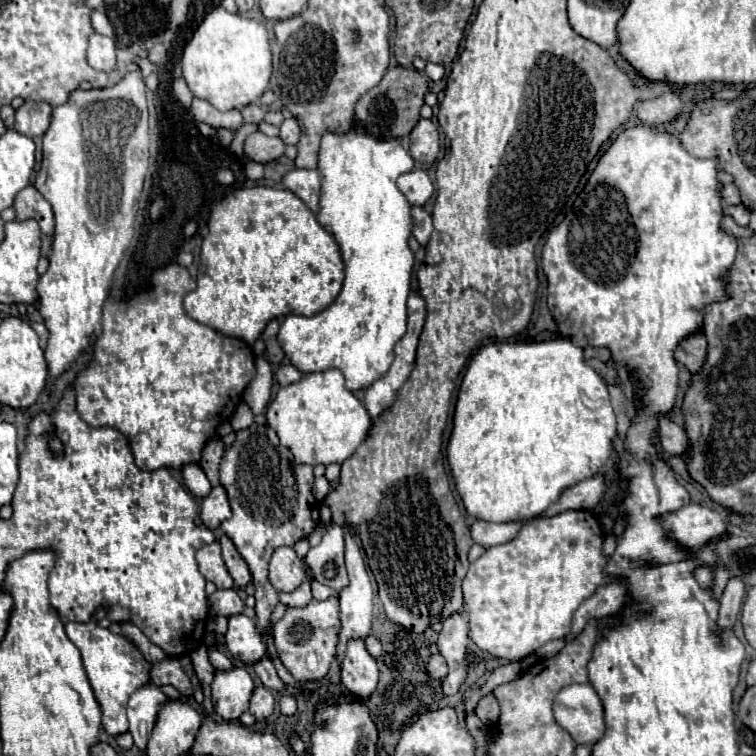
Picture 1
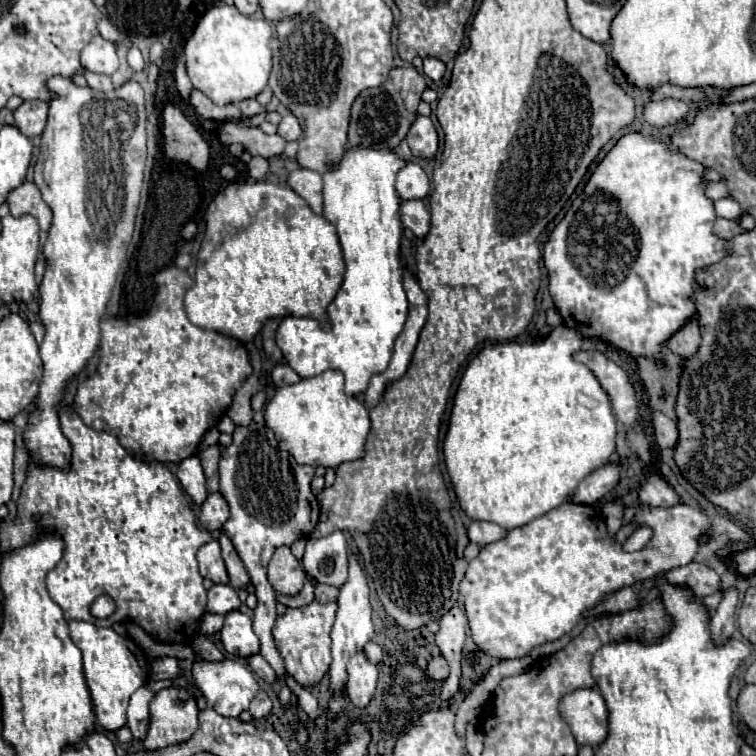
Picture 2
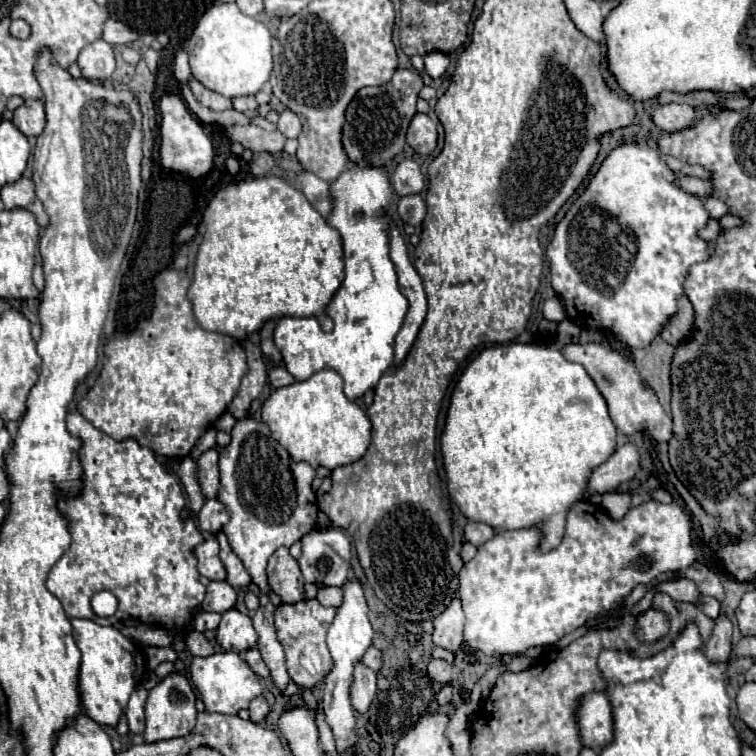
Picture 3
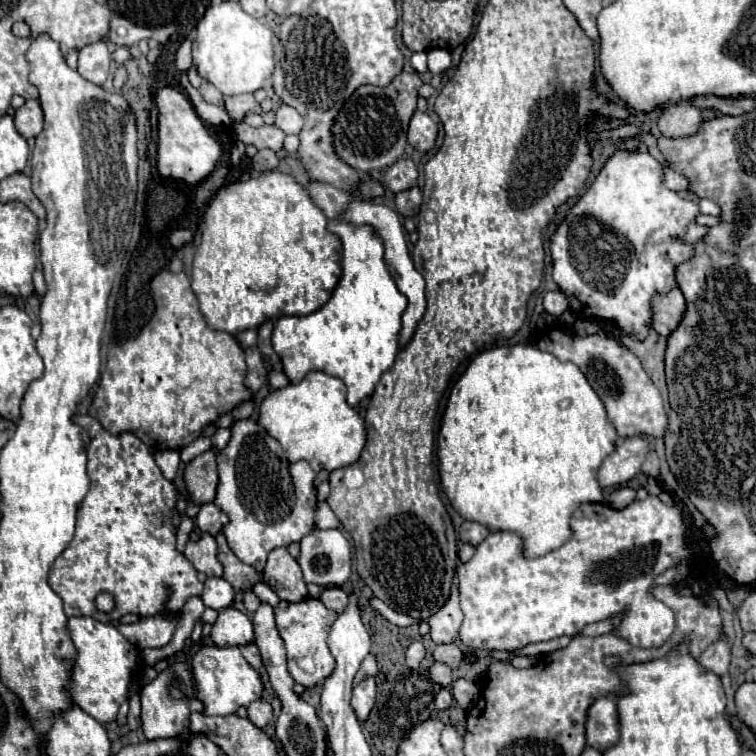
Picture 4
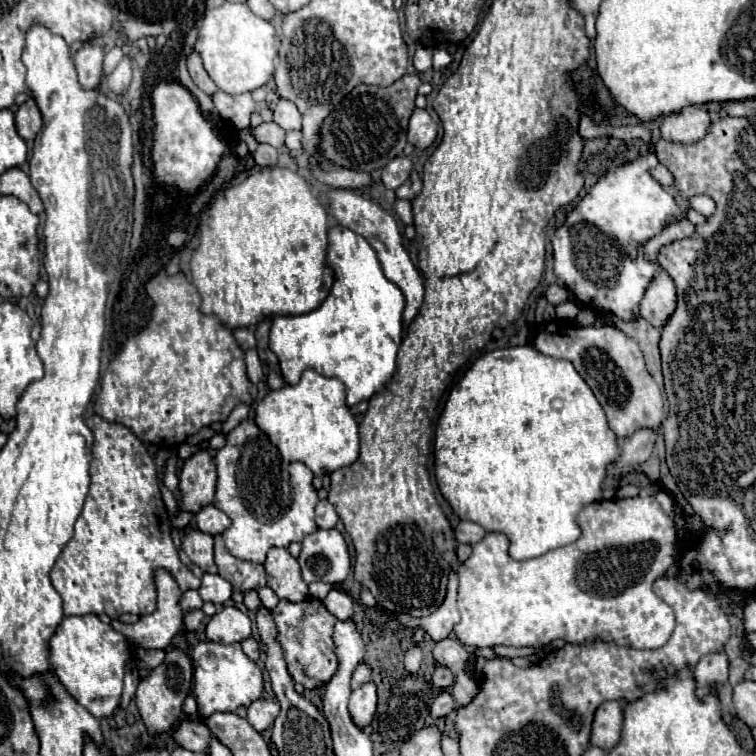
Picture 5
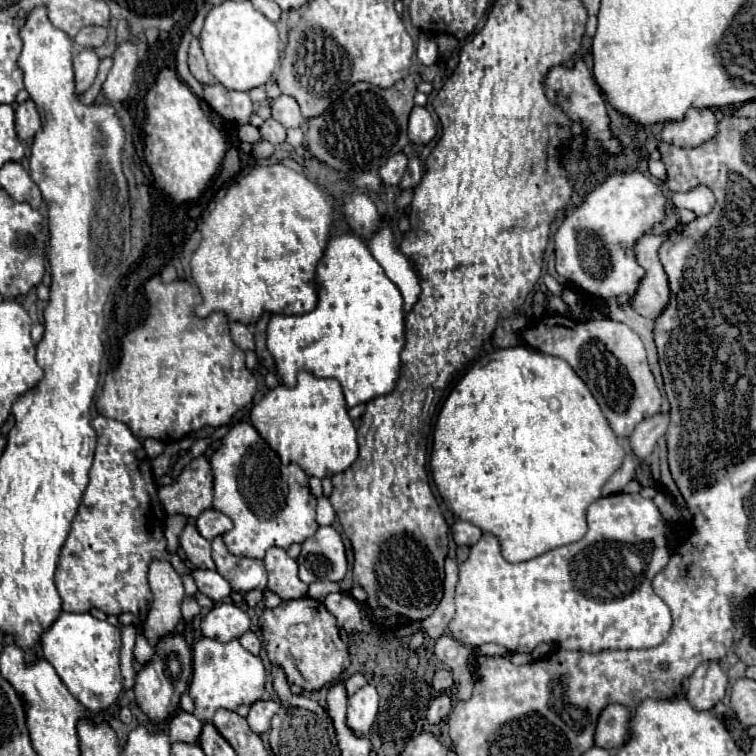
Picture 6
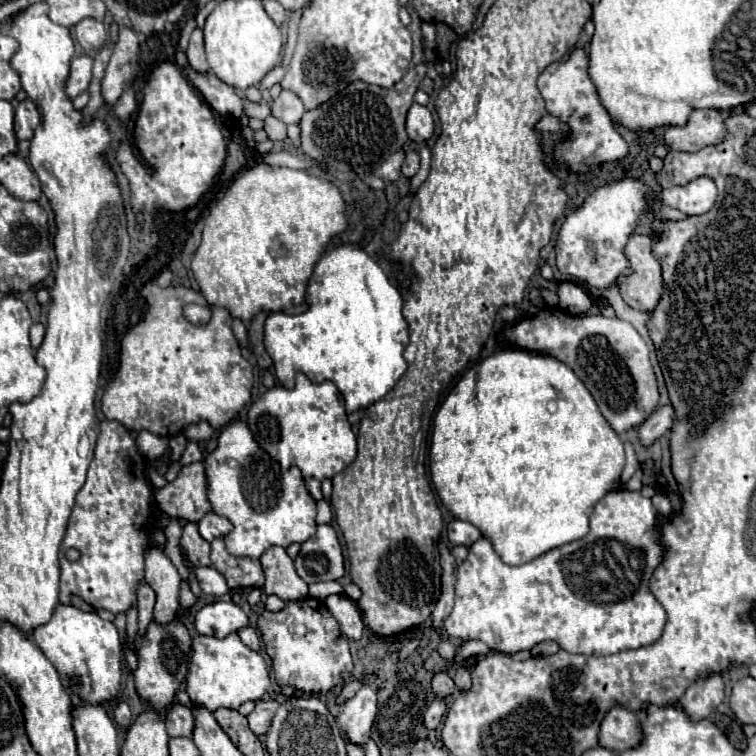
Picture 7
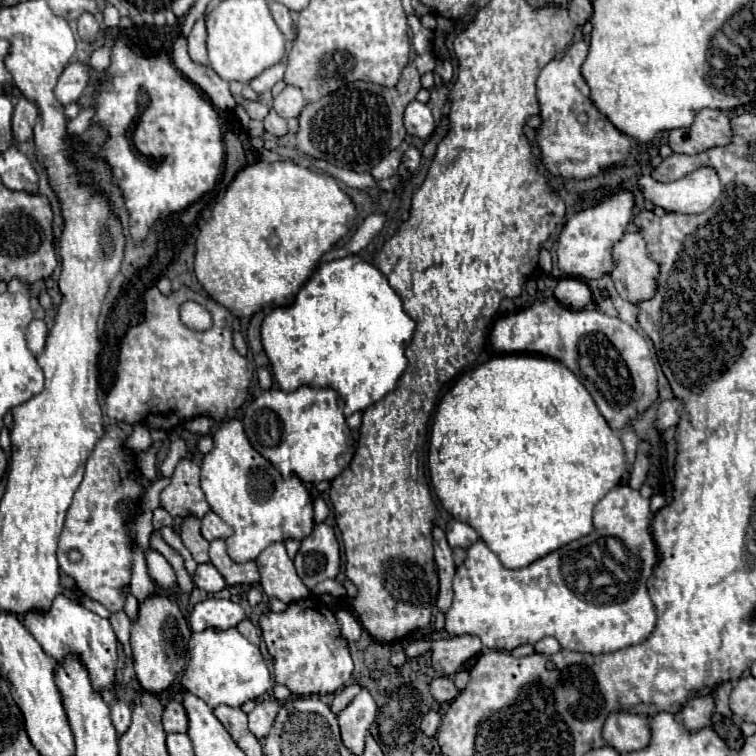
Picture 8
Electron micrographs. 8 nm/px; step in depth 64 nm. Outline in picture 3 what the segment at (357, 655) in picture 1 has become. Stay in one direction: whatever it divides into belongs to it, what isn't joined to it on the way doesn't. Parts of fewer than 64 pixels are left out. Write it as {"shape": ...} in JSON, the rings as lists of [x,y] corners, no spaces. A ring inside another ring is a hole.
{"shape":[[[358,664],[354,670],[354,682],[352,682],[352,706],[356,712],[364,714],[370,708],[372,698],[376,696],[376,672],[366,668],[364,664]]]}

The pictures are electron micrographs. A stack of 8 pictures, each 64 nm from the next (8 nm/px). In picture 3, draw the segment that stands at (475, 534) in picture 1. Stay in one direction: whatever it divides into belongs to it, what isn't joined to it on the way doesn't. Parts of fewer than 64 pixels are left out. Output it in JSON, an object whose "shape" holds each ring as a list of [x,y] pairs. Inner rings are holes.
{"shape":[[[468,522],[464,526],[464,540],[474,544],[474,546],[480,546],[484,544],[484,540],[490,540],[494,536],[494,528],[488,526],[488,524],[482,524],[482,522]]]}

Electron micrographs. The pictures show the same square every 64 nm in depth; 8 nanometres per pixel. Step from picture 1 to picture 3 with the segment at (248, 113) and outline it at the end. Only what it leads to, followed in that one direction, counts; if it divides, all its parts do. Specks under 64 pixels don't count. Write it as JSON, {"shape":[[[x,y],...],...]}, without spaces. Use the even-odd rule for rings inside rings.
{"shape":[[[236,96],[232,98],[232,108],[238,112],[254,112],[258,108],[258,102],[254,96]]]}

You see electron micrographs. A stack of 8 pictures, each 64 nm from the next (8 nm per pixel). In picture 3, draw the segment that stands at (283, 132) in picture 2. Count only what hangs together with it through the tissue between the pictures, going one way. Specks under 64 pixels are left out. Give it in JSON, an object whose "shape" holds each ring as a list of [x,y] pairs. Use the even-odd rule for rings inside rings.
{"shape":[[[284,110],[280,112],[280,120],[278,120],[278,130],[286,136],[286,138],[298,138],[300,130],[302,130],[302,124],[300,124],[300,118],[292,112],[292,110]]]}

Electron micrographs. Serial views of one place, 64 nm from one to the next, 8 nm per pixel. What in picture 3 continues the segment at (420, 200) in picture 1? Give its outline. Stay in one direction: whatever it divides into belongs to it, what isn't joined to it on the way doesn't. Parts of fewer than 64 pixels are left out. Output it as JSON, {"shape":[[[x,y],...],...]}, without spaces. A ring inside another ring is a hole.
{"shape":[[[402,160],[400,164],[396,164],[390,182],[398,196],[418,194],[424,190],[424,176],[420,172],[420,166],[414,160]]]}

